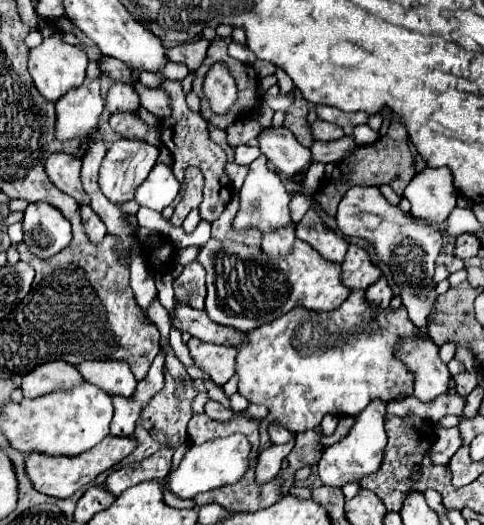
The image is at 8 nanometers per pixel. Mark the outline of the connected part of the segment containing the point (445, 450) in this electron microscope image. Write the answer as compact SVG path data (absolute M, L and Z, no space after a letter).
M436 425L436 441L430 449L430 461L434 465L446 465L460 445L462 445L462 439L460 439L458 427L442 429Z

